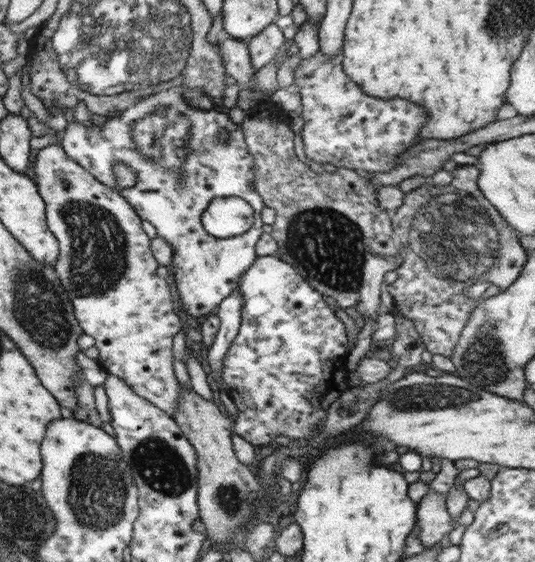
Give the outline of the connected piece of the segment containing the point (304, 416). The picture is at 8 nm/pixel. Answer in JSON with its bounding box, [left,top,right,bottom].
[222,257,351,446]

